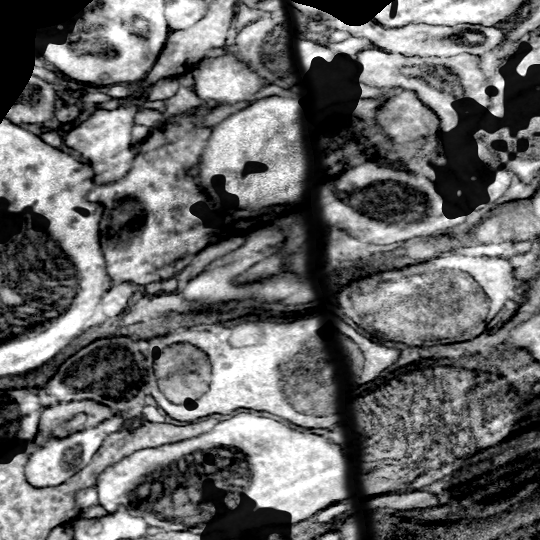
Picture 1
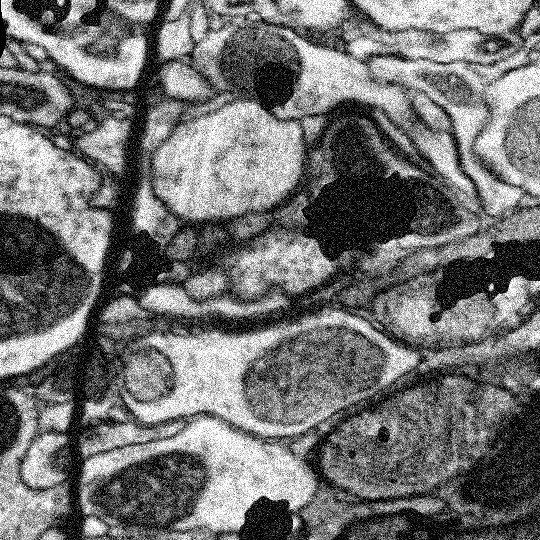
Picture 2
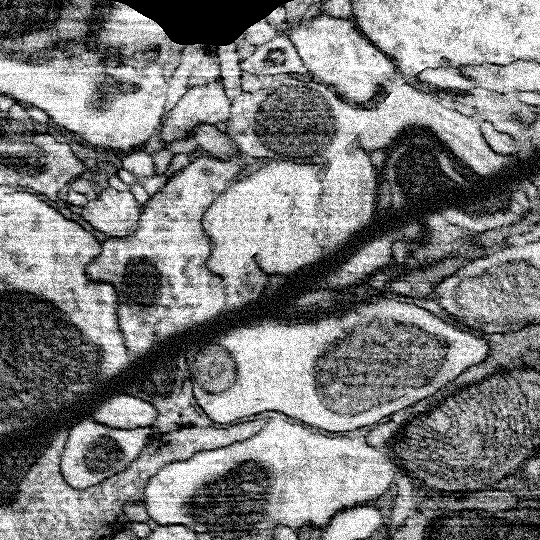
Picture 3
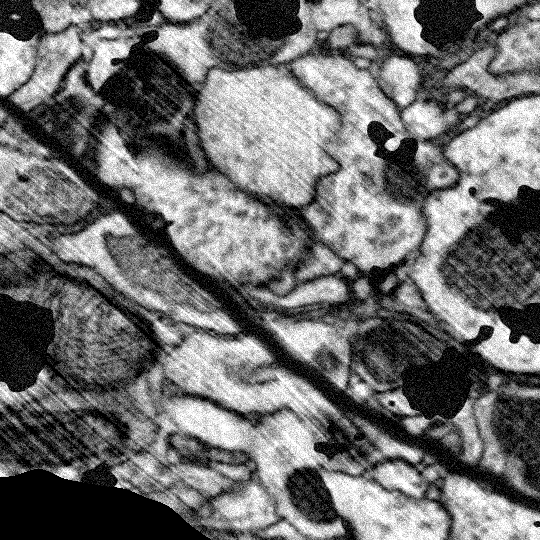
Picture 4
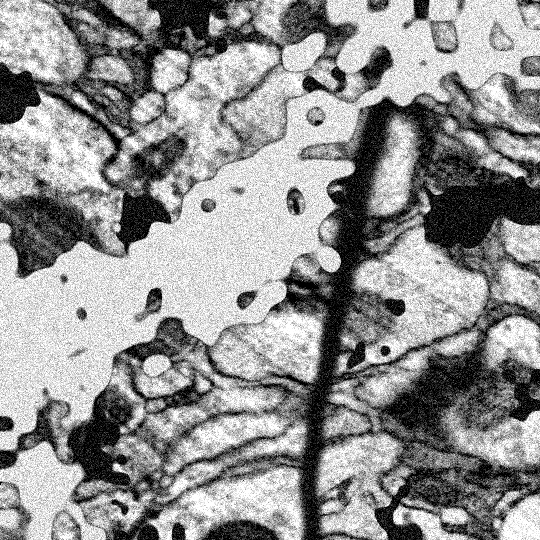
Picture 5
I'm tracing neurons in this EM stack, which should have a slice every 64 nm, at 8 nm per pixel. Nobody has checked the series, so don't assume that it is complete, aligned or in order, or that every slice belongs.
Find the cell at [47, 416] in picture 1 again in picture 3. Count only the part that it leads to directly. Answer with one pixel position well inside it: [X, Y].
[112, 412]

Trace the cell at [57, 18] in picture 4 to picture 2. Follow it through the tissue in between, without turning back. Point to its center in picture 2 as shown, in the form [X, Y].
[436, 118]

